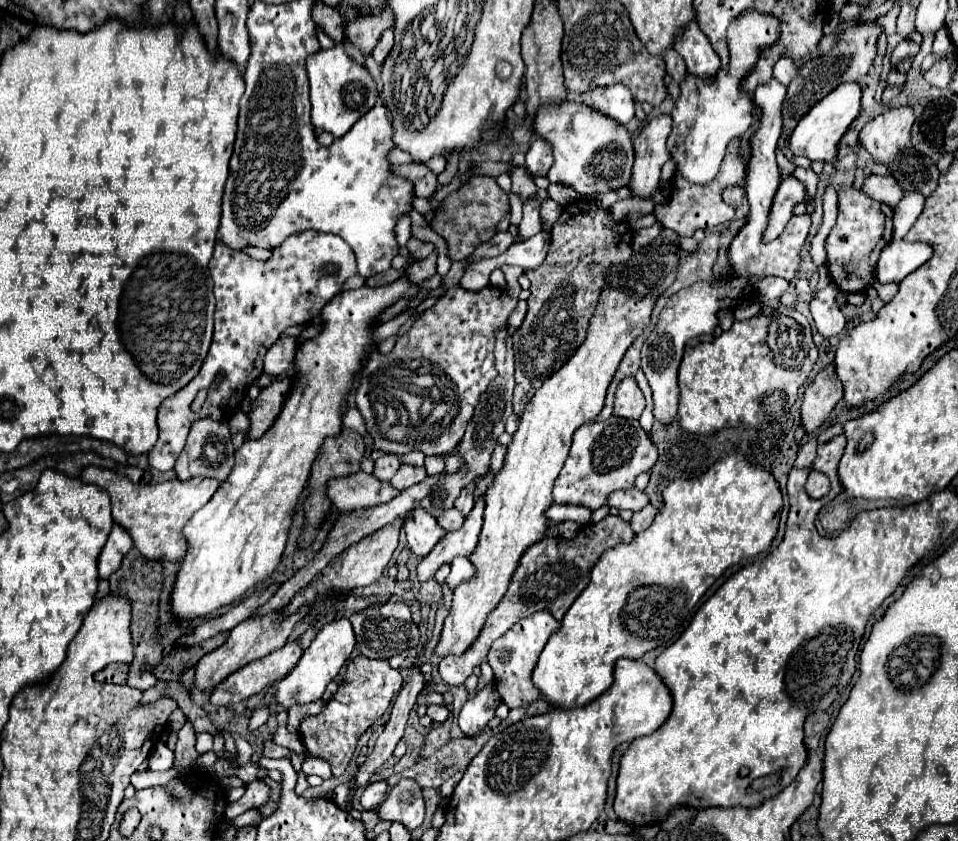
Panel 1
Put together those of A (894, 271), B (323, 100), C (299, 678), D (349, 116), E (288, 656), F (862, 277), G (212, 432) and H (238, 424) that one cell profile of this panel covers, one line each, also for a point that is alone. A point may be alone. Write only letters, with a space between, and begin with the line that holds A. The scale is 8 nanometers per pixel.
A
B D
C
E
F
G
H

